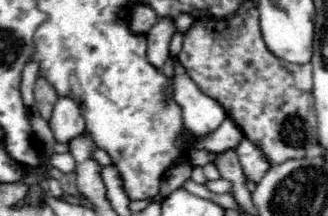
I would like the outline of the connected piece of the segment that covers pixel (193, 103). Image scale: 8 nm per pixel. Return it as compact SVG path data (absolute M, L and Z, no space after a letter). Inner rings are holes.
M174 59L174 79L172 79L172 95L174 101L182 107L182 123L196 135L212 133L226 119L224 107L204 95L200 87L190 79L188 71L182 67L178 59Z

